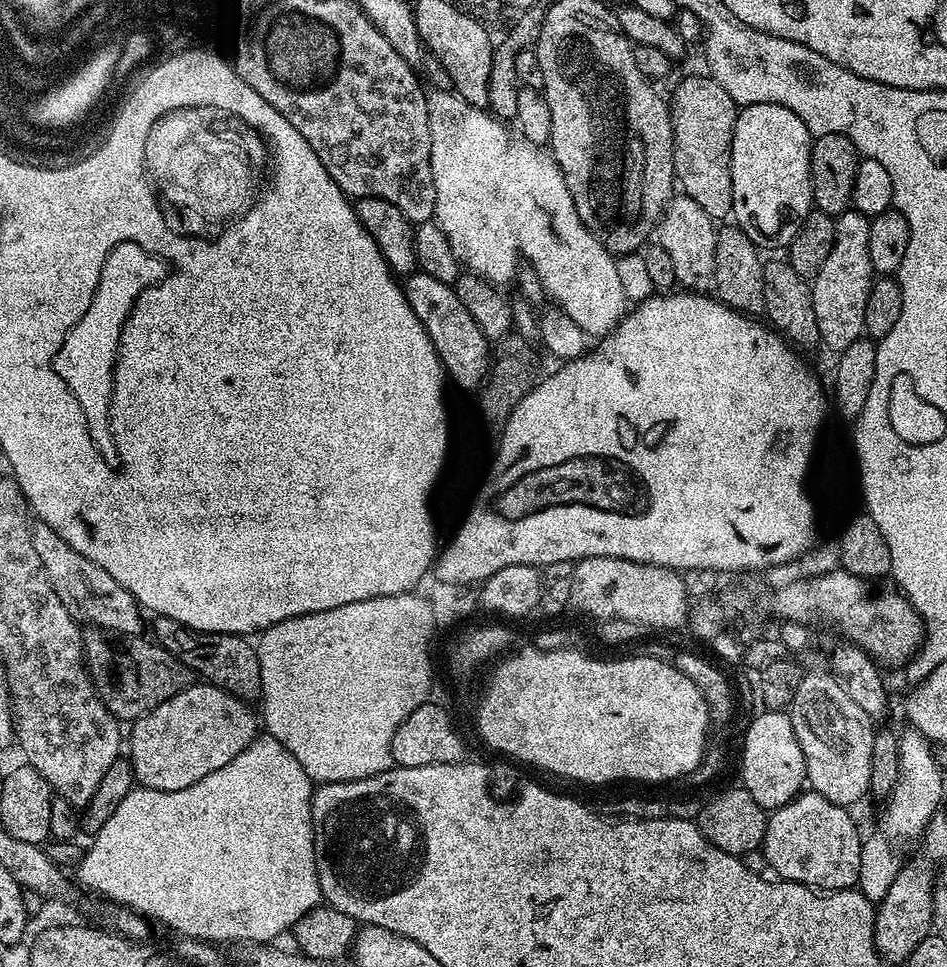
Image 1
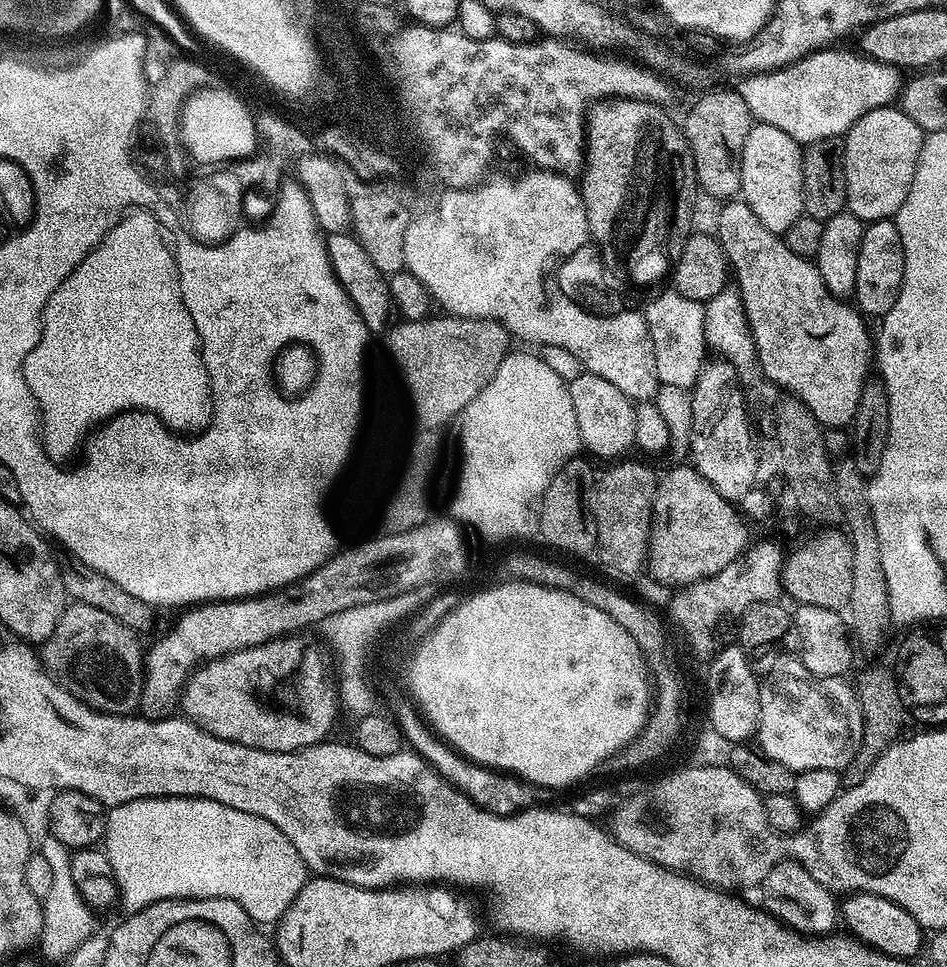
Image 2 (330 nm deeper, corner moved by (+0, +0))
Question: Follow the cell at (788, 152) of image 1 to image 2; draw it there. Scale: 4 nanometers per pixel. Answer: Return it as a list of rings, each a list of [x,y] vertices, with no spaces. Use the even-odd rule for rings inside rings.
[[[753,123],[742,150],[740,196],[766,230],[783,234],[804,215],[804,157],[802,145],[777,126]]]

